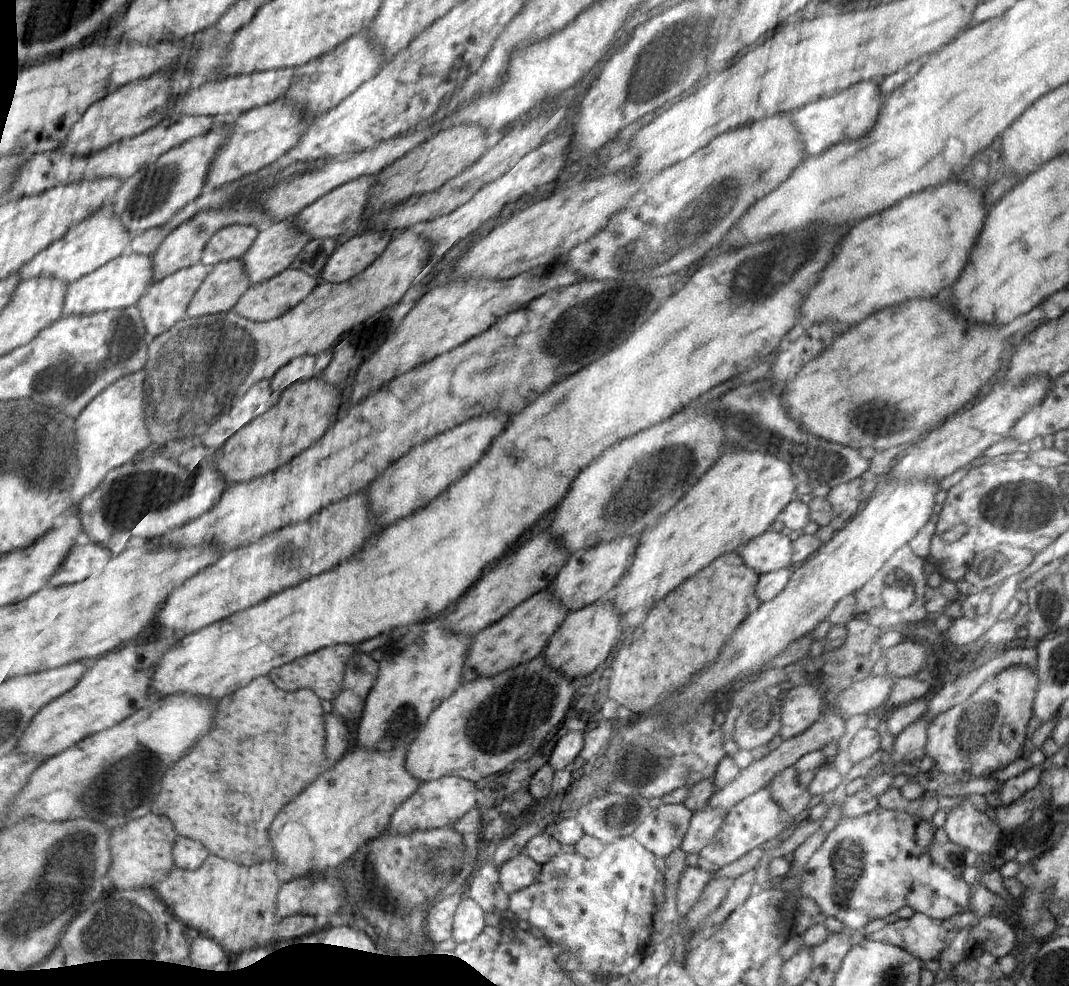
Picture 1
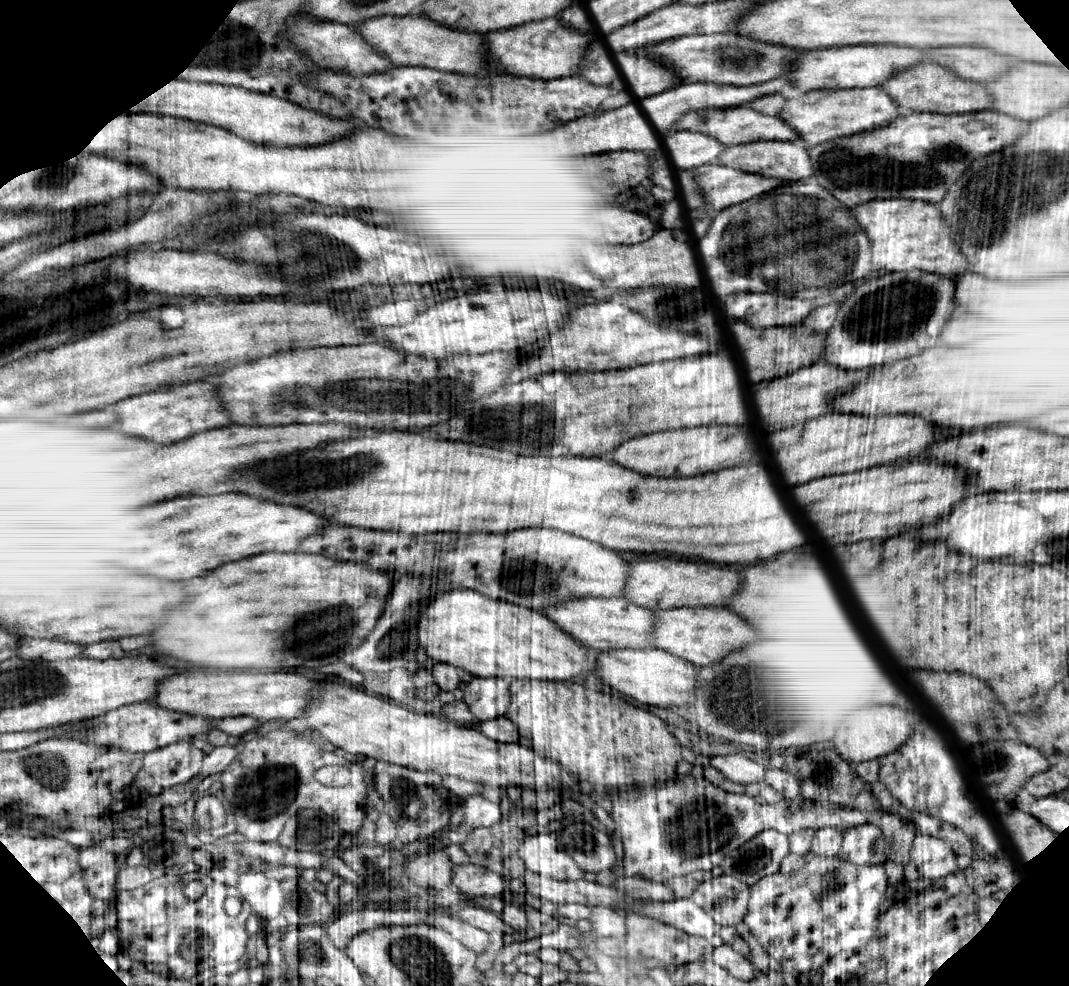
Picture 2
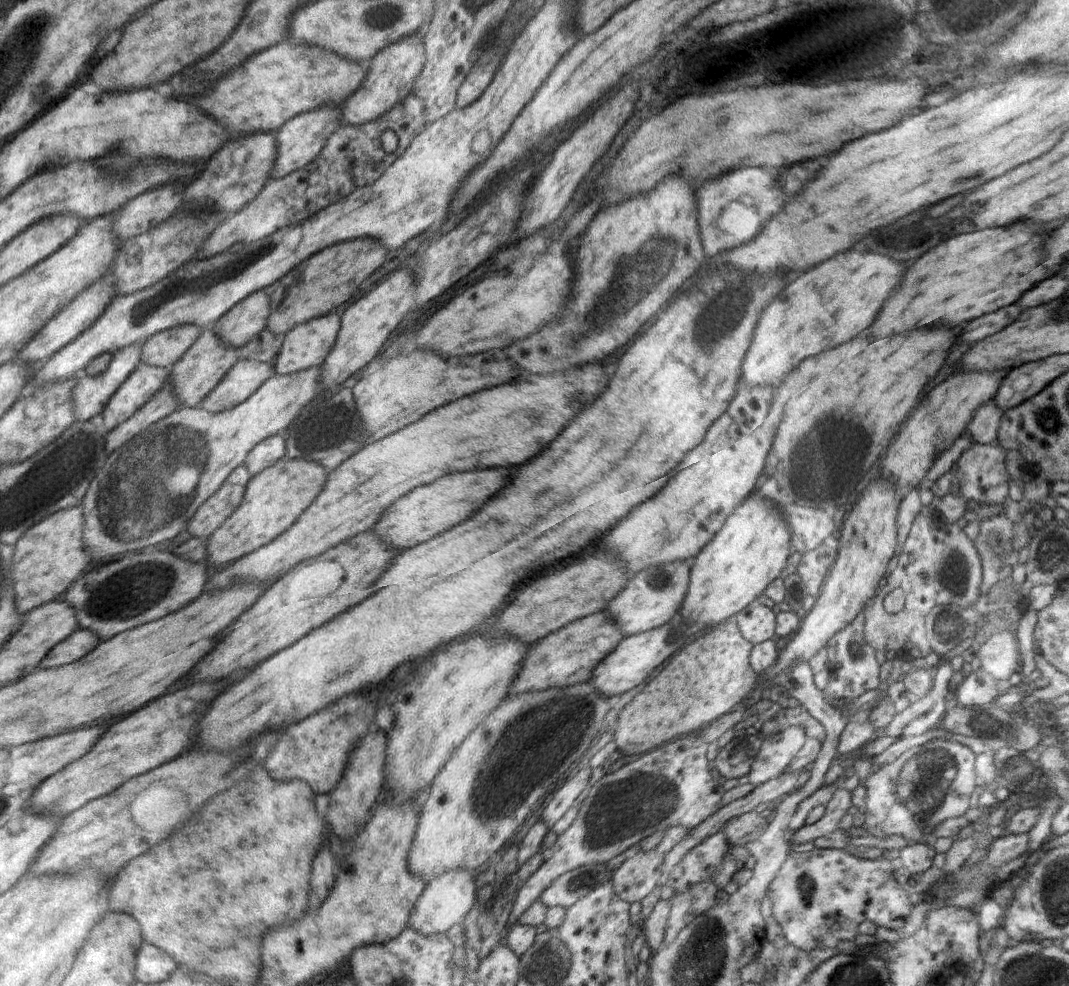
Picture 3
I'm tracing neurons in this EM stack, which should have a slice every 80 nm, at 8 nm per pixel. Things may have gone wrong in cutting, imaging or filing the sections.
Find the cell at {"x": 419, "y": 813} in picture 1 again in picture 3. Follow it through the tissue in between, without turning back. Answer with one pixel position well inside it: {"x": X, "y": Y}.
{"x": 445, "y": 901}

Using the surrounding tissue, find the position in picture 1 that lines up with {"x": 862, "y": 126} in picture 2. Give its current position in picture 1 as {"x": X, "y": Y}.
{"x": 89, "y": 315}

